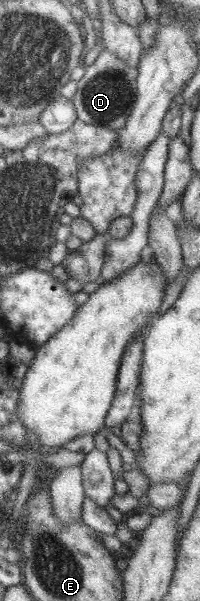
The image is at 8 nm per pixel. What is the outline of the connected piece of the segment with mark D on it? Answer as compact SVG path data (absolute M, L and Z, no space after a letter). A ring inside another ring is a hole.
M104 48L94 62L84 68L83 76L76 81L75 95L71 98L77 119L98 128L122 129L135 101L137 69Z

